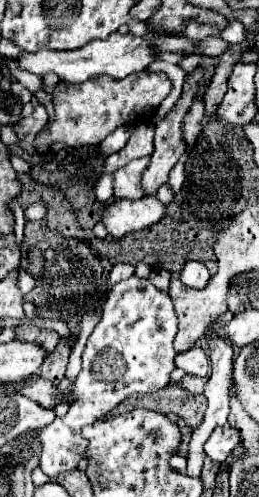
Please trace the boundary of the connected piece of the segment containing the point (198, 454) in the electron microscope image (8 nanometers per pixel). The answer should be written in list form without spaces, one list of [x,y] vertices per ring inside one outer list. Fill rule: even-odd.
[[[210,334],[208,336],[210,340],[210,378],[208,378],[208,384],[204,388],[204,396],[208,398],[208,408],[206,408],[206,414],[204,414],[204,420],[198,428],[192,430],[192,440],[188,442],[188,476],[192,478],[200,478],[202,474],[202,462],[204,462],[204,442],[210,438],[212,430],[218,426],[218,424],[226,424],[228,420],[228,412],[230,412],[230,386],[232,386],[232,362],[234,362],[234,352],[232,352],[232,346],[230,342],[222,340],[220,336],[216,334]]]

